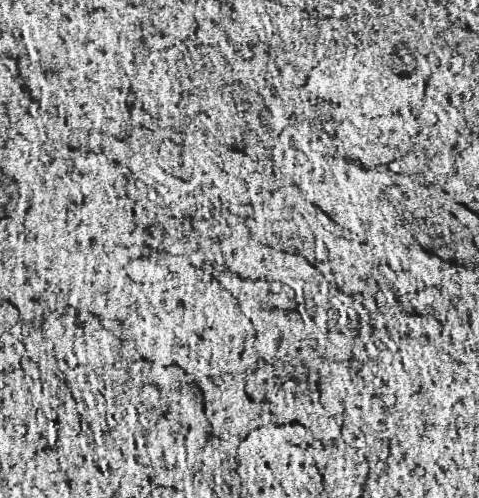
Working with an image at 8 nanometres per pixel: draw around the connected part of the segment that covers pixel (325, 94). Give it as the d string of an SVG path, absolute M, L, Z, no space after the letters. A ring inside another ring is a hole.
M381 39L319 59L301 87L299 111L311 125L333 135L347 161L365 167L387 165L413 147L429 75L427 61L415 45L403 39Z

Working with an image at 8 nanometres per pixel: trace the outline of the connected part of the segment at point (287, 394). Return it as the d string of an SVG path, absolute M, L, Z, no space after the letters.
M313 359L305 363L283 387L279 389L277 399L273 401L273 421L275 423L303 423L311 435L321 443L335 441L345 423L345 395L347 387L355 377L355 367L351 361L331 363L327 359Z

